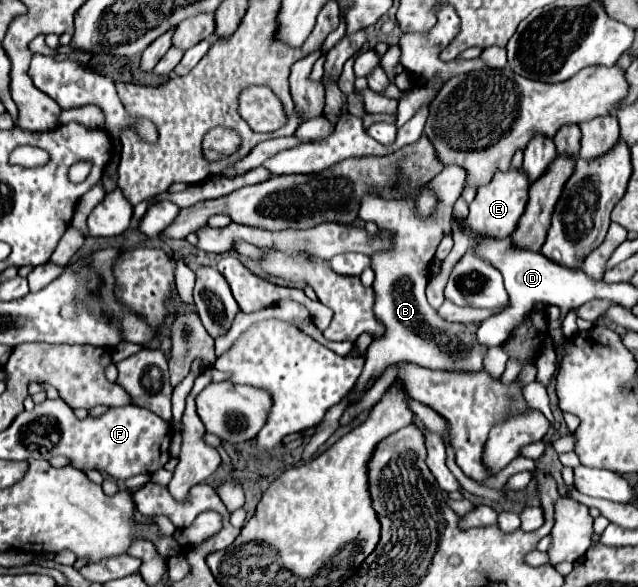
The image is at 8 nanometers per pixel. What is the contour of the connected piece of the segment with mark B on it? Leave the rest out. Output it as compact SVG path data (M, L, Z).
M457 165L445 167L435 179L427 183L429 191L437 195L437 215L433 219L417 219L413 215L413 203L409 199L385 199L367 195L361 201L359 217L363 221L377 223L379 231L387 231L393 237L393 247L389 251L377 251L371 257L371 269L375 271L373 293L375 305L373 311L377 319L385 327L385 335L375 339L365 355L365 367L357 381L355 393L349 395L349 401L365 387L369 377L379 377L387 365L397 361L415 363L427 369L463 369L463 371L481 371L485 347L481 347L475 339L475 325L461 325L461 323L447 323L443 321L435 309L425 299L425 287L431 277L429 267L433 263L437 245L441 243L443 235L451 233L451 209L459 199L465 185L465 171Z

